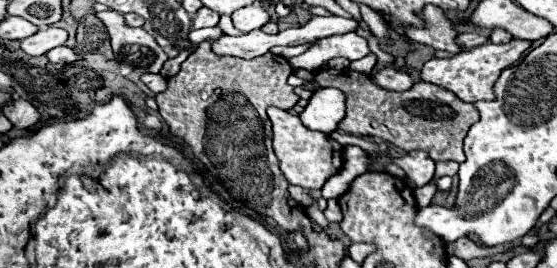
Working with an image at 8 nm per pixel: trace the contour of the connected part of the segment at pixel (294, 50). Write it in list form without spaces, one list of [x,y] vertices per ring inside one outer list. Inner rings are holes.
[[[303,44],[297,46],[275,46],[273,47],[270,52],[275,54],[276,56],[282,56],[286,59],[291,57],[298,56],[305,52],[307,48],[309,48],[310,44]]]

